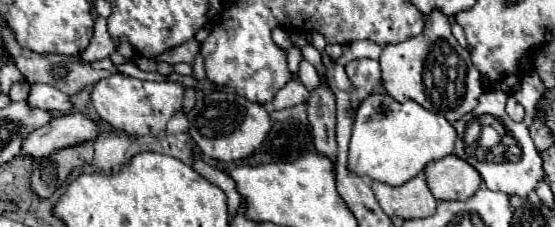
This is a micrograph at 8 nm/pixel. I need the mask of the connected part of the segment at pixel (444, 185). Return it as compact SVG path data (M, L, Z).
M455 154L427 164L425 174L429 190L437 200L467 200L483 182L479 172Z

